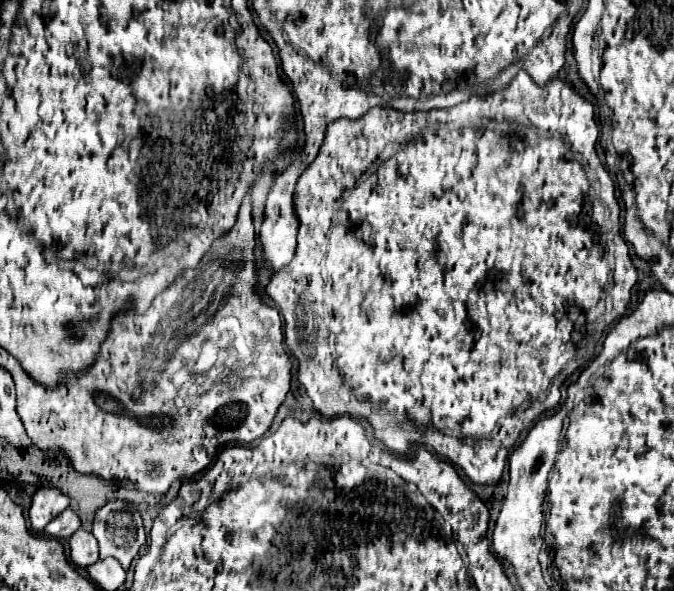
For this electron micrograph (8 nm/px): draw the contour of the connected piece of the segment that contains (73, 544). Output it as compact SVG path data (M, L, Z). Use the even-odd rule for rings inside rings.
M84 528L74 532L74 536L70 536L70 560L74 566L80 568L86 568L98 560L96 538Z

